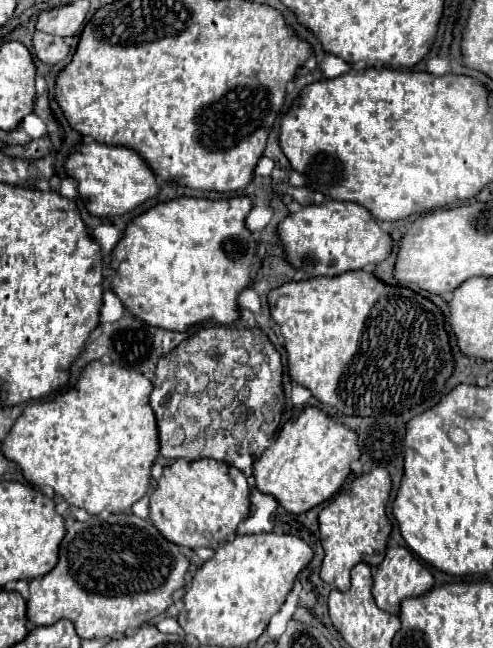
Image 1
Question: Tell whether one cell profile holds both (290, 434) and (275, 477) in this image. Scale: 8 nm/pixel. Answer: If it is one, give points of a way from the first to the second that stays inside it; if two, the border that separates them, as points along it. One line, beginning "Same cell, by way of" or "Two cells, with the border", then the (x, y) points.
Same cell, by way of (290, 453), (277, 466)

